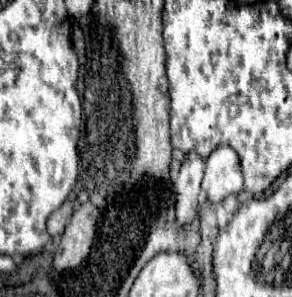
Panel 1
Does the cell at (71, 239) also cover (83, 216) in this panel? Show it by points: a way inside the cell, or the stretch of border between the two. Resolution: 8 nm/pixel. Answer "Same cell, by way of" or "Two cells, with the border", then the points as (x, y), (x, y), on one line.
Same cell, by way of (75, 228)

